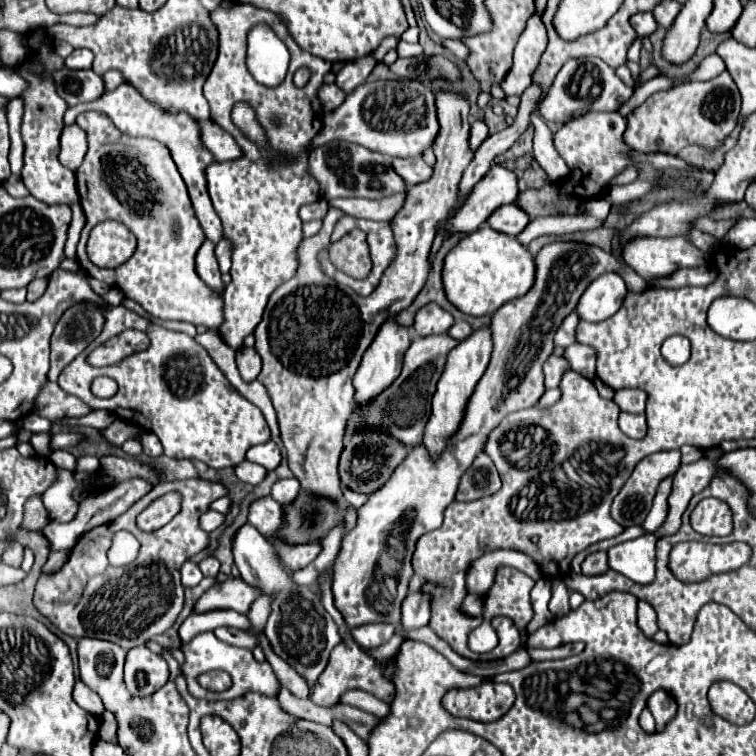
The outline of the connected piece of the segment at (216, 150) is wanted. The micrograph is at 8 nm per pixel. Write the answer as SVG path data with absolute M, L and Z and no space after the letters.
M199 120L197 124L199 124L199 138L207 146L207 150L211 150L215 160L219 162L235 160L241 156L241 150L235 144L235 140L231 138L231 134L227 134L219 124L211 120Z

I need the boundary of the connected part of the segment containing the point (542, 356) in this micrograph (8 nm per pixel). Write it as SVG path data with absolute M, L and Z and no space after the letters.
M557 240L545 244L535 256L535 266L535 284L531 290L509 304L503 304L491 318L491 362L479 380L479 386L475 386L475 394L471 394L467 402L467 414L463 416L459 430L447 440L445 452L439 458L431 458L423 444L413 448L395 468L389 482L369 494L367 502L359 508L357 526L343 536L341 552L333 564L333 598L335 608L343 614L349 628L371 622L397 624L401 620L401 602L413 574L411 556L415 542L421 534L443 524L443 510L455 500L459 478L477 454L485 450L491 430L495 430L507 414L531 408L539 402L545 392L541 366L553 352L553 334L563 318L575 310L577 300L589 282L603 272L617 272L623 276L628 291L647 288L645 280L629 266L621 264L613 254L583 242Z

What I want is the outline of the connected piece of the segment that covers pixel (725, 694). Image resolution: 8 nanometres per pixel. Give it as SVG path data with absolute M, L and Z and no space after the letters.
M729 681L714 683L709 688L707 698L711 710L733 724L743 726L755 718L753 700L739 686Z

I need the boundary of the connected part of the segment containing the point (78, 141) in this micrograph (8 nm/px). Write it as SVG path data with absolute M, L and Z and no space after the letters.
M65 126L60 136L59 162L69 170L77 170L87 152L87 134L77 126Z

